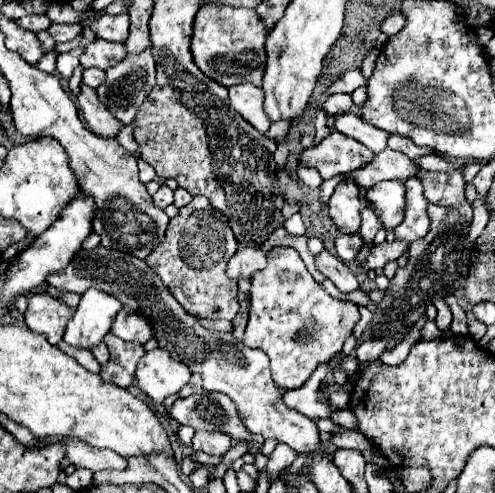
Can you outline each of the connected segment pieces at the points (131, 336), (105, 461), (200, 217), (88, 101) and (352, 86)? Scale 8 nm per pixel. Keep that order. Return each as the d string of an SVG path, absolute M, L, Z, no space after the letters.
M122 308L112 324L112 334L126 342L142 346L152 338L152 328L148 328L148 320L140 320L140 316L132 316L128 308Z
M64 438L64 448L66 448L66 458L76 464L76 468L90 468L90 470L104 470L104 468L126 468L126 460L112 452L112 450L98 450L84 440L76 438Z
M196 196L170 220L164 240L146 258L146 264L162 278L186 312L200 318L234 320L240 310L238 286L234 280L228 280L226 264L236 248L226 216L216 212L204 196Z
M80 84L80 96L78 96L78 106L84 114L84 120L88 124L88 128L94 134L100 134L104 138L108 136L116 136L124 124L120 124L120 120L116 120L108 108L104 108L104 104L100 102L98 94L94 88Z
M354 68L354 70L348 70L344 72L328 90L328 94L334 94L334 92L344 92L344 94L352 94L356 88L364 86L366 84L366 78L362 74L360 68Z

